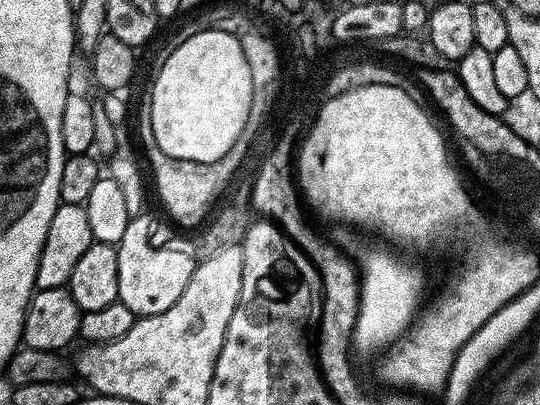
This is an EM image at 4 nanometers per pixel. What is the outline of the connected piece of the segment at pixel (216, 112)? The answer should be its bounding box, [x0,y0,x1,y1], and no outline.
[148,32,253,160]

